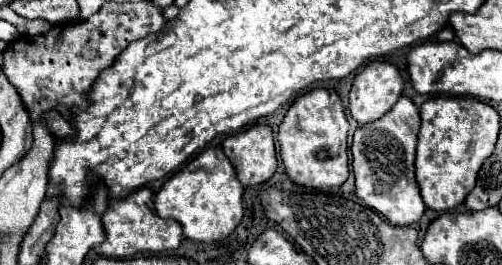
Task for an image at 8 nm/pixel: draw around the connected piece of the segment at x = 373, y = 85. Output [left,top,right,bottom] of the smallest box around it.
[350,61,404,125]

